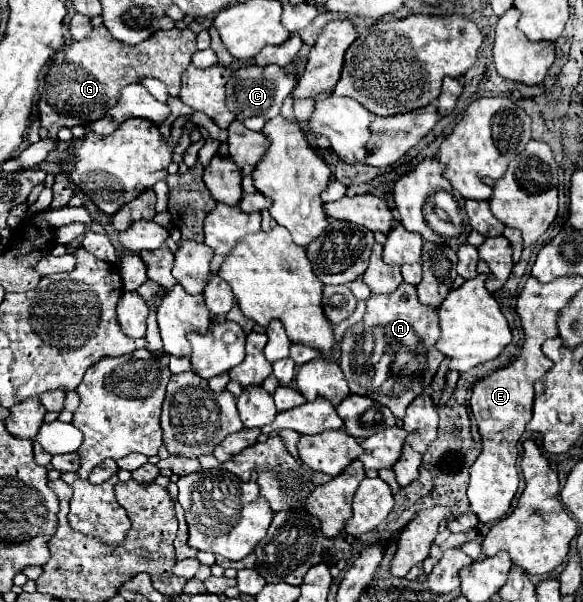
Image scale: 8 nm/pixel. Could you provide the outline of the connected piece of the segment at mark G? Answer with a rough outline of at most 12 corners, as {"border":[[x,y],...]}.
{"border":[[105,26],[53,56],[39,120],[89,126],[123,86],[171,96],[197,52],[189,28],[129,46]]}

